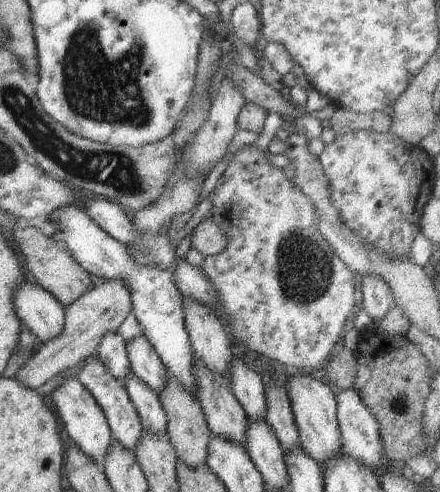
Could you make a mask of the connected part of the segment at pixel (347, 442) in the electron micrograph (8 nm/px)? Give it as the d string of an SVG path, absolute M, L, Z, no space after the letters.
M354 388L344 389L335 396L337 419L341 432L341 446L371 469L385 463L385 452L378 421L362 402Z

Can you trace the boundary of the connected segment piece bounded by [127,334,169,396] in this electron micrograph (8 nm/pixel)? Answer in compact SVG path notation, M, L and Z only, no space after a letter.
M144 334L127 342L127 355L131 372L159 396L167 383L169 372Z

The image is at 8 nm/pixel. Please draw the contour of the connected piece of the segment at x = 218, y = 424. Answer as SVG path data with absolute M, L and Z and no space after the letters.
M194 354L195 397L203 410L212 435L221 436L245 448L247 416L238 399L218 373L213 373Z

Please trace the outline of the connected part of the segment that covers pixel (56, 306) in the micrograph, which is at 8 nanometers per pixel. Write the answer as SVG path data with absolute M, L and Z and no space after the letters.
M24 281L13 292L13 307L22 326L30 329L42 342L56 338L62 332L65 323L63 304L51 292L44 290L37 283Z

